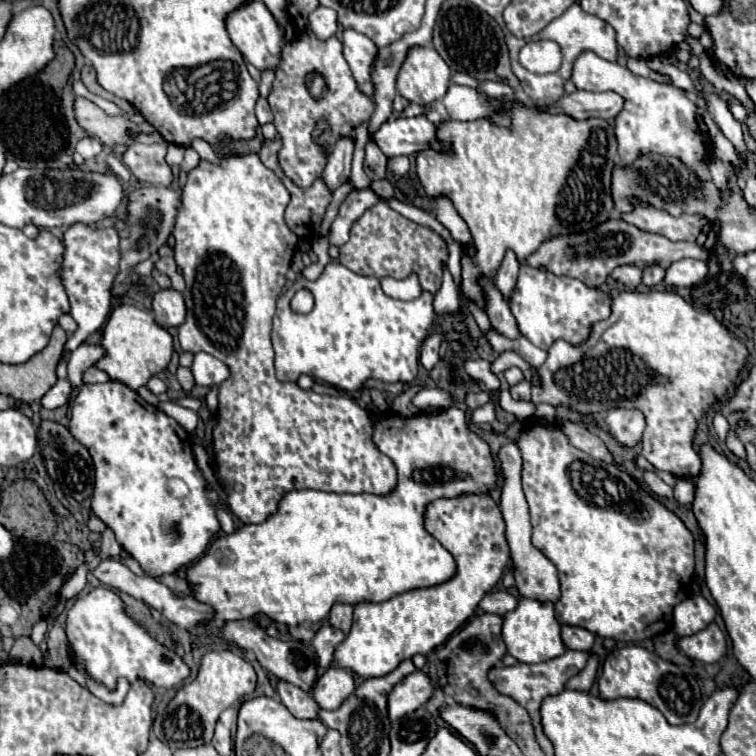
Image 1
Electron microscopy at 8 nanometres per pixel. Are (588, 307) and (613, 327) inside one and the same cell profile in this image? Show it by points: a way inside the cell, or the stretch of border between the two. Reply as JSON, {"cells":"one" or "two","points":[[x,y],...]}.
{"cells":"two","points":[[572,345],[579,346],[586,343],[588,336],[591,336],[593,325],[599,321],[607,320],[611,316],[613,295]]}

